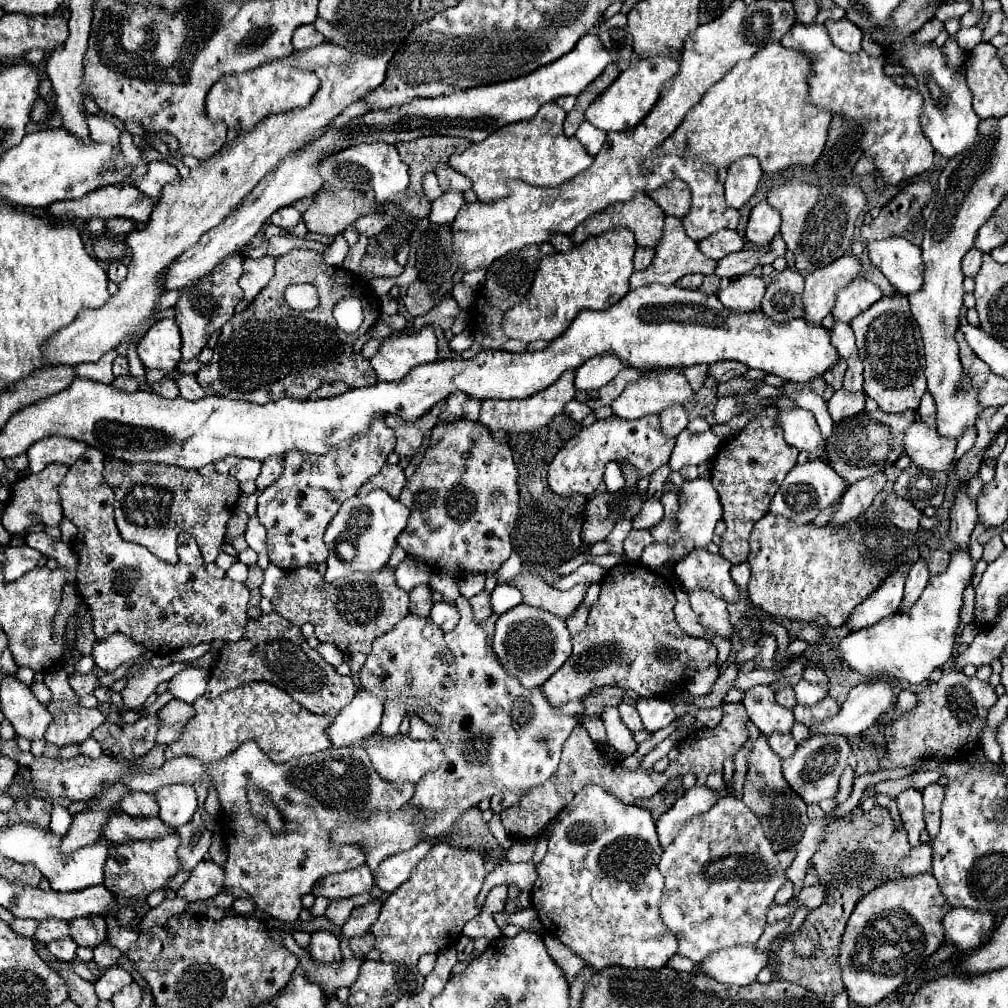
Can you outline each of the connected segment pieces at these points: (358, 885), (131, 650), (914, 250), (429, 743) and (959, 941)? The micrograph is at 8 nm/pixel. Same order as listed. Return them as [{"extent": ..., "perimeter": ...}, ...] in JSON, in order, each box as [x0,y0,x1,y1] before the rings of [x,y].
[{"extent":[311,864,373,898],"perimeter":[[[363,864],[359,868],[337,872],[337,874],[321,878],[313,886],[311,894],[325,896],[325,898],[351,898],[361,892],[369,892],[371,888],[373,888],[373,876],[369,872],[367,864]]]},{"extent":[93,632,153,672],"perimeter":[[[121,632],[109,636],[107,640],[95,642],[95,646],[93,646],[95,664],[105,672],[113,672],[115,668],[119,668],[123,664],[145,662],[151,656],[153,656],[151,650],[147,650],[143,644],[135,642],[131,636],[121,634]]]},{"extent":[867,238,923,294],"perimeter":[[[905,238],[871,240],[867,242],[871,262],[885,274],[885,278],[901,294],[919,292],[923,286],[921,248]]]},{"extent":[365,732,443,784],"perimeter":[[[375,732],[373,736],[369,736],[365,740],[365,748],[371,756],[371,762],[373,762],[373,768],[377,770],[377,774],[391,784],[403,784],[403,782],[417,784],[425,772],[437,770],[441,760],[443,760],[443,750],[441,750],[439,742],[435,742],[435,740],[413,740],[413,738],[403,736],[403,734],[385,740],[379,732]]]},{"extent":[943,908,993,952],"perimeter":[[[953,908],[943,918],[945,944],[957,948],[957,952],[971,952],[979,948],[981,936],[993,926],[991,912],[973,912],[969,908]]]}]

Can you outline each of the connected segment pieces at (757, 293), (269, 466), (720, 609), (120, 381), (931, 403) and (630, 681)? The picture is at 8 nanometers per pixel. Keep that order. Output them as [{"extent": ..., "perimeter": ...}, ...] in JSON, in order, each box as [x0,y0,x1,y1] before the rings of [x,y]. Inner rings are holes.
[{"extent":[719,274,765,312],"perimeter":[[[743,274],[729,282],[727,288],[719,292],[719,300],[725,308],[735,312],[755,312],[761,308],[765,296],[765,282],[759,276]]]},{"extent":[255,460,283,490],"perimeter":[[[265,460],[265,464],[261,466],[261,474],[257,476],[255,484],[259,490],[263,490],[269,484],[273,484],[281,474],[283,474],[283,460]]]},{"extent":[689,592,733,638],"perimeter":[[[689,592],[691,608],[699,616],[699,624],[707,628],[713,634],[719,634],[723,638],[731,638],[733,626],[729,624],[729,612],[727,602],[721,598],[715,598],[711,592]]]},{"extent":[111,374,137,392],"perimeter":[[[131,374],[117,376],[117,378],[113,378],[111,386],[117,390],[123,390],[123,392],[133,392],[133,390],[137,390],[137,380]]]},{"extent":[917,392,937,428],"perimeter":[[[925,392],[925,396],[921,398],[921,406],[919,406],[917,412],[919,412],[921,422],[925,422],[929,428],[935,428],[937,410],[935,410],[935,400],[933,400],[933,396],[929,392]]]},{"extent":[541,562,717,706],"perimeter":[[[621,562],[601,580],[599,600],[589,610],[587,628],[573,636],[573,654],[541,686],[553,706],[583,698],[599,686],[635,690],[639,696],[673,696],[681,692],[695,672],[717,660],[717,648],[703,638],[687,636],[673,616],[675,594],[665,578],[639,562]],[[675,686],[675,690],[665,690]]]}]

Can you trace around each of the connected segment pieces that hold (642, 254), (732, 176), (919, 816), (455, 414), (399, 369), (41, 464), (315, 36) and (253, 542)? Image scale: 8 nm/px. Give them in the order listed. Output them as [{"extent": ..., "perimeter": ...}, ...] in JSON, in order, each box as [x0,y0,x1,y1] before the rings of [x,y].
[{"extent":[633,248,653,272],"perimeter":[[[637,248],[637,252],[635,252],[635,258],[633,258],[633,266],[635,266],[635,272],[639,272],[639,270],[645,270],[649,264],[651,264],[651,260],[653,260],[653,250],[649,250],[649,248]]]},{"extent":[725,156,761,210],"perimeter":[[[743,156],[729,166],[725,180],[725,202],[729,208],[739,210],[757,190],[761,180],[759,160],[753,156]]]},{"extent":[897,788,925,848],"perimeter":[[[905,788],[899,796],[897,796],[897,808],[899,808],[899,816],[901,822],[909,834],[909,844],[915,848],[919,846],[919,836],[925,828],[925,820],[923,820],[923,800],[922,793],[915,788]]]},{"extent":[445,392,467,418],"perimeter":[[[455,392],[453,396],[449,396],[447,398],[447,408],[445,408],[445,412],[451,416],[451,418],[461,418],[463,416],[463,404],[465,404],[465,400],[467,400],[467,396],[463,394],[463,392]]]},{"extent":[371,326,437,382],"perimeter":[[[425,326],[417,334],[401,334],[387,338],[377,354],[371,358],[371,366],[377,378],[383,382],[403,380],[411,368],[423,362],[437,360],[437,338],[433,326]]]},{"extent":[29,436,87,472],"perimeter":[[[51,436],[35,442],[29,450],[29,470],[31,472],[41,472],[47,464],[59,462],[65,466],[71,466],[75,460],[79,460],[87,450],[85,442],[71,440],[71,438],[61,438],[61,436]]]},{"extent":[293,24,325,50],"perimeter":[[[303,24],[293,32],[293,46],[295,50],[305,50],[311,46],[319,46],[321,42],[325,42],[323,34],[315,30],[313,24]]]},{"extent":[245,516,267,554],"perimeter":[[[251,516],[247,522],[247,530],[245,530],[245,540],[249,542],[249,546],[257,552],[257,554],[267,554],[267,542],[265,542],[265,528],[263,524]]]}]

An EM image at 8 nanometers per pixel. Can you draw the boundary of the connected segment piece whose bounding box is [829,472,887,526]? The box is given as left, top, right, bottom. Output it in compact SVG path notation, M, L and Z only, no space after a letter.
M877 472L869 478L863 478L863 480L857 480L855 484L851 484L847 488L847 492L841 496L841 500L837 502L837 508L833 510L829 524L841 526L841 524L855 520L859 514L863 514L873 504L873 498L881 492L885 482L887 482L885 474Z

